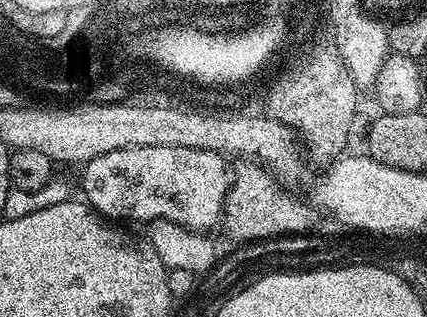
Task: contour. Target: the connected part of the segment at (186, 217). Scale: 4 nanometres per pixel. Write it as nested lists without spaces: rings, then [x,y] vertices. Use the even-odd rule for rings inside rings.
[[[135,146],[134,148],[124,148],[123,150],[111,150],[111,154],[99,154],[99,158],[91,158],[83,165],[80,169],[81,172],[81,188],[85,191],[84,199],[87,201],[90,208],[93,209],[94,212],[100,214],[102,217],[108,218],[113,222],[121,222],[117,220],[147,220],[147,222],[154,222],[159,220],[166,220],[167,222],[177,223],[179,227],[183,227],[189,229],[193,232],[198,232],[202,234],[212,233],[211,230],[213,227],[220,225],[222,223],[224,214],[225,214],[225,199],[227,198],[227,194],[229,193],[229,185],[231,183],[231,168],[228,168],[226,157],[222,155],[220,152],[207,152],[205,150],[191,150],[187,146]]]

